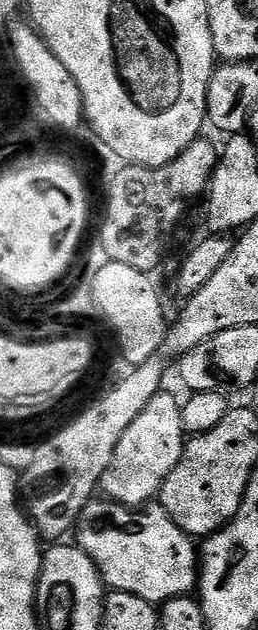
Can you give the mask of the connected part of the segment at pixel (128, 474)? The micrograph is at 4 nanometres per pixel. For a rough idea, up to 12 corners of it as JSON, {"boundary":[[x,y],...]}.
{"boundary":[[161,391],[129,423],[101,482],[154,502],[183,454],[180,398]]}

